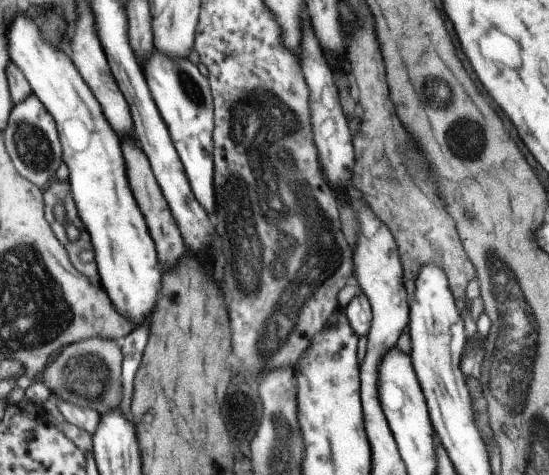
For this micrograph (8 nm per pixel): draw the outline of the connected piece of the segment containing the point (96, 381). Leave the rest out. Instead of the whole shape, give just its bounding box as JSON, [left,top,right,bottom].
[39,338,123,415]

